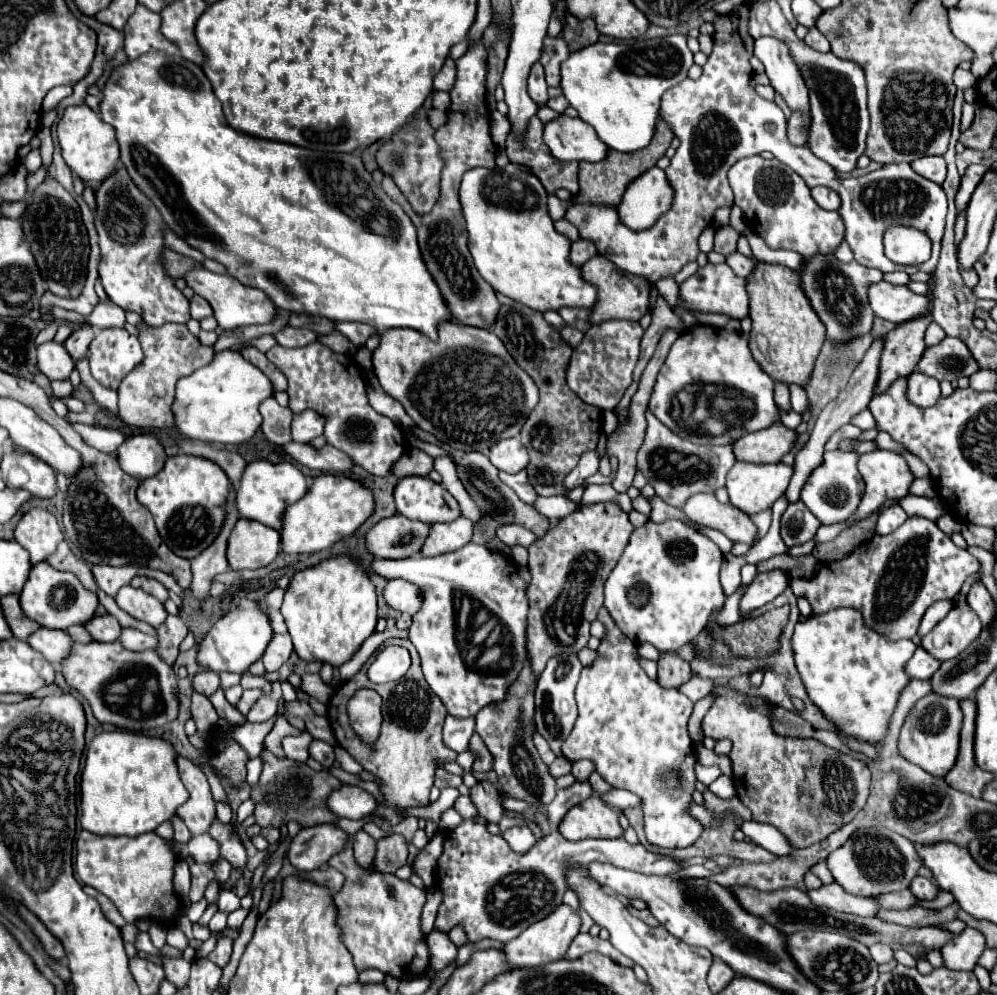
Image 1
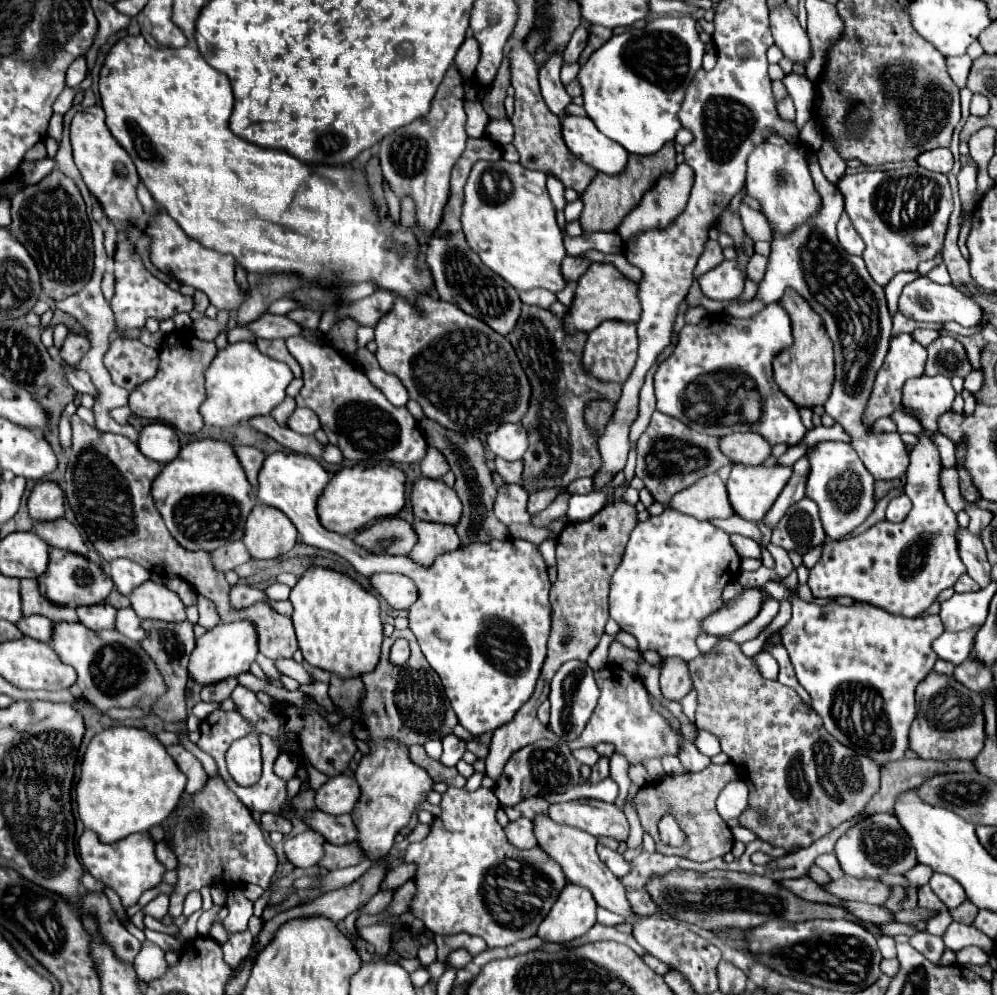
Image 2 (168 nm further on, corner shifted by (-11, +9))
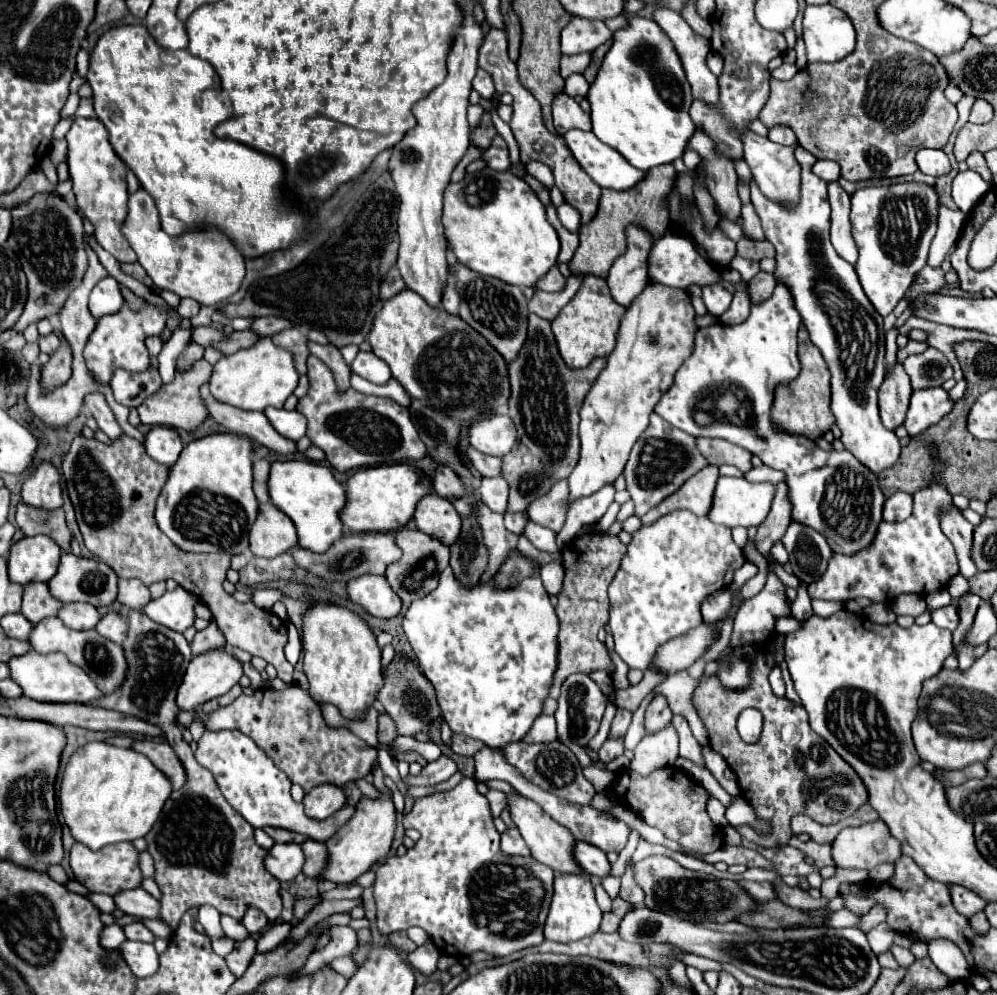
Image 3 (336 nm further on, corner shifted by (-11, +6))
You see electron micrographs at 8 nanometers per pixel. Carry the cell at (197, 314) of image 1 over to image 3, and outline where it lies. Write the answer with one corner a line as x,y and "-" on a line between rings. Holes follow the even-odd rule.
181,299
179,307
177,307
177,313
183,317
183,319
191,319
199,313
199,303
195,303
193,299

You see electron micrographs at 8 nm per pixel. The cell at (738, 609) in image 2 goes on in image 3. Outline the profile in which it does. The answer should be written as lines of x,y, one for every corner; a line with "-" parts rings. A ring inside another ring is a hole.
701,623
687,635
663,643
663,647
659,647
659,651
655,653
651,667
665,675
673,675
677,671
691,667
703,655
703,649
713,643
713,633
715,633
713,625

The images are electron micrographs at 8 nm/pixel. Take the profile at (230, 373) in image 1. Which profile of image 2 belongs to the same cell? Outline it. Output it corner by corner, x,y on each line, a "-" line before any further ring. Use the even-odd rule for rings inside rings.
235,342
219,350
215,360
205,372
207,398
199,412
203,422
217,428
229,428
247,422
255,416
267,416
285,398
285,388
293,380
293,372
287,364
277,362
257,350
251,342

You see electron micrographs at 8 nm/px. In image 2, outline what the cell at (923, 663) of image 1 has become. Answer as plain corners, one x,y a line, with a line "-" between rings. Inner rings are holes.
977,630
975,632
957,632
957,634
949,634
949,632
943,632
935,642
933,642
933,652
937,654
937,658
941,660
947,660
951,664
961,664
969,652
971,652
971,646
973,646
973,638
975,638

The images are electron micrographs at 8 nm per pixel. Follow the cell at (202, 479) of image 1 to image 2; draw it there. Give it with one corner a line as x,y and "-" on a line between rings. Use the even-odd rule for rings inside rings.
195,440
181,448
179,456
165,464
159,476
151,486
151,496
155,500
157,510
161,512
171,536
187,550
215,550
231,540
239,540
243,536
245,520
255,506
257,498
253,494
251,484
245,478
245,472
231,448
231,444
221,440

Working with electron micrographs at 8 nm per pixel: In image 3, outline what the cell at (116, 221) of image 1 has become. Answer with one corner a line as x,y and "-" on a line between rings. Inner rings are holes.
145,303
139,313
133,313
131,309
127,309
127,305
123,305
123,309
119,313
101,317
83,351
87,369
93,375
93,379
101,385
109,385
111,375
117,369
139,373
139,371
145,371
147,367
151,367
151,357
145,347
145,337
159,335
165,327
165,321
167,321
167,315
161,309
153,307
151,303

